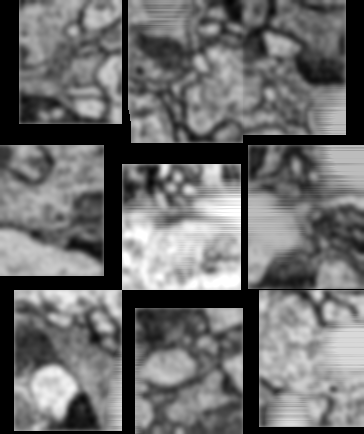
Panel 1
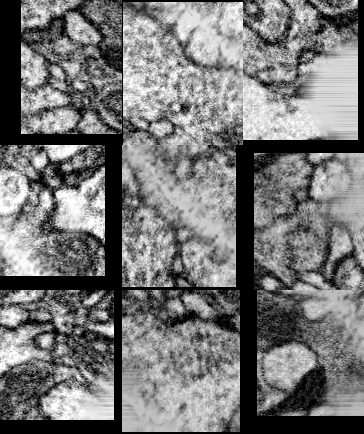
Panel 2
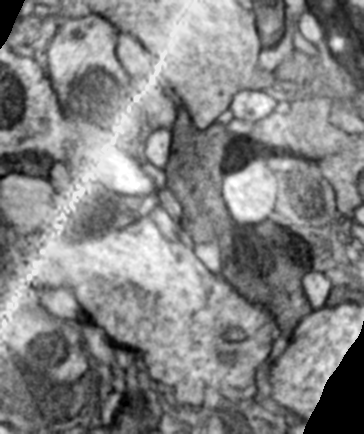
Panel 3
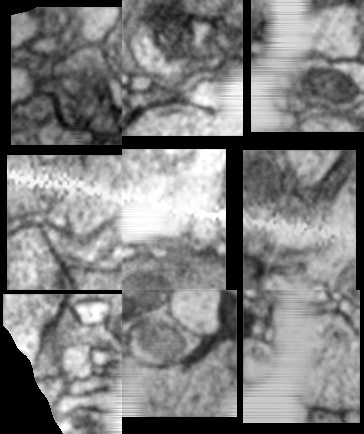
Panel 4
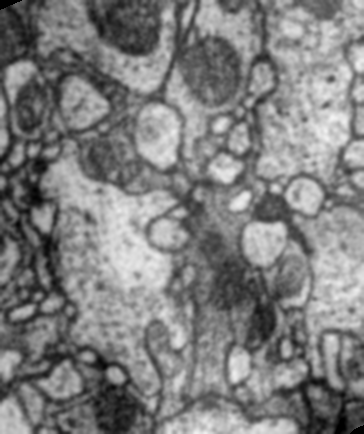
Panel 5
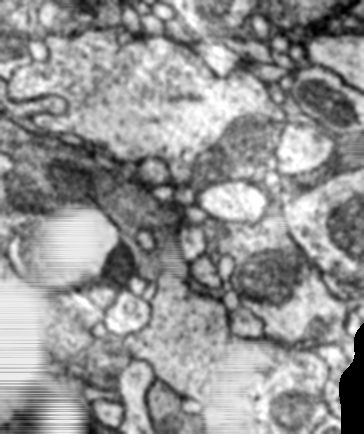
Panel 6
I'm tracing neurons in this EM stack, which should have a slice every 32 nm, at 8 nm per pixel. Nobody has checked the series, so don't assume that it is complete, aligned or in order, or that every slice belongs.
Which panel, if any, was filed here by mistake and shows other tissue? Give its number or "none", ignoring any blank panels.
none

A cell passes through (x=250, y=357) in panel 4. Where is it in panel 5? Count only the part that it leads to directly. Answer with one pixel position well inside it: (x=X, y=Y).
(x=303, y=194)

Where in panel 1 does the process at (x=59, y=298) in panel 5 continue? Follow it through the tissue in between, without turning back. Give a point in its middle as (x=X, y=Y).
(x=163, y=204)

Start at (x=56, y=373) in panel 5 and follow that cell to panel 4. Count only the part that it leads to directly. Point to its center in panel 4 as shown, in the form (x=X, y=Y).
(x=55, y=138)

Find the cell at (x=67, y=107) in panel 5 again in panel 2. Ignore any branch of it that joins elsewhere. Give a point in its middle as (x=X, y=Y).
(x=75, y=409)

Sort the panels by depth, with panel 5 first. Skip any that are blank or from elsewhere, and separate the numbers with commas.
5, 4, 6, 1, 3, 2

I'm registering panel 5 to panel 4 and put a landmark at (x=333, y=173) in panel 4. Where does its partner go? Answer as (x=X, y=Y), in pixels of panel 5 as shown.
(x=102, y=87)

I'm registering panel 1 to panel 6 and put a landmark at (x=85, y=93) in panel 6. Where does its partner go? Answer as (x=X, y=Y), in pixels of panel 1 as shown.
(x=127, y=281)

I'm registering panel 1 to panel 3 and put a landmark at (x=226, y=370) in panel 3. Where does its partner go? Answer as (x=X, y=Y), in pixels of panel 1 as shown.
(x=204, y=94)

